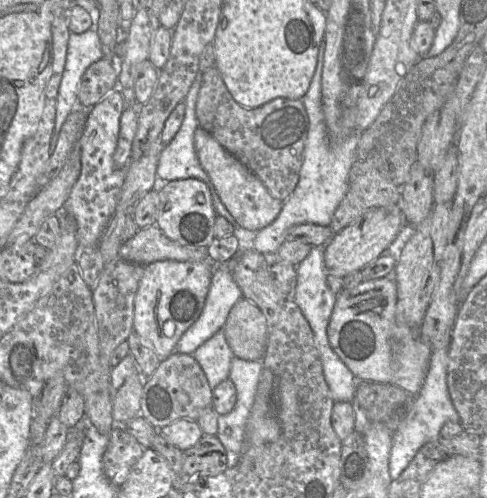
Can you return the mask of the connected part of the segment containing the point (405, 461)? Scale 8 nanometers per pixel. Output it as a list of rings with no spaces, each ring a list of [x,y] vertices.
[[[446,348],[432,351],[426,378],[420,392],[415,396],[413,409],[407,420],[393,432],[389,456],[389,474],[392,480],[404,471],[420,448],[440,437],[441,427],[447,421],[459,422],[459,415],[447,388],[447,358]]]

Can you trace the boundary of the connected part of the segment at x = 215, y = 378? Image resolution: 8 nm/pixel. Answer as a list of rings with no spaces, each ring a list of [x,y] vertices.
[[[224,329],[199,346],[192,356],[203,369],[212,390],[229,378],[234,354],[226,341]]]

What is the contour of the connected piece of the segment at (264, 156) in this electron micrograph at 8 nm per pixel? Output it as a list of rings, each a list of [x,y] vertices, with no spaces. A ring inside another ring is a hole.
[[[214,66],[202,75],[196,101],[199,127],[261,180],[269,194],[282,202],[294,191],[300,176],[308,116],[301,100],[275,98],[256,108],[244,108],[231,96]]]

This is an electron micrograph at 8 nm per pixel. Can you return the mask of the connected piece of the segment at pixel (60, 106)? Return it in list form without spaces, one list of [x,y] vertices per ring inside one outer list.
[[[95,28],[81,34],[70,34],[65,68],[57,97],[55,127],[49,147],[51,153],[57,145],[67,116],[76,106],[79,106],[78,91],[85,71],[92,63],[103,57],[105,51]]]

